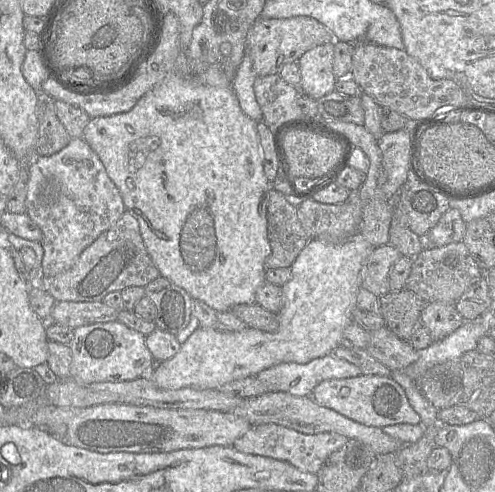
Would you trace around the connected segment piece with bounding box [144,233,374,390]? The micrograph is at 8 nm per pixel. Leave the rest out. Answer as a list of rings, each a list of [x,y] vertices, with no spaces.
[[[357,233],[339,243],[310,239],[290,267],[291,278],[281,288],[283,307],[277,314],[279,327],[273,333],[247,327],[238,332],[198,327],[190,335],[179,352],[171,359],[157,363],[144,376],[149,376],[162,389],[176,390],[185,387],[216,389],[229,382],[255,377],[261,371],[281,363],[305,364],[330,354],[341,345],[345,327],[352,322],[357,293],[361,287],[361,269],[374,247]]]

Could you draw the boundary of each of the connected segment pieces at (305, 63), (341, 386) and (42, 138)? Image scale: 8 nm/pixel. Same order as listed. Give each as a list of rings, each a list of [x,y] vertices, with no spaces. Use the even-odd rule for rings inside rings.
[[[327,42],[306,51],[299,59],[302,93],[317,100],[333,92],[337,80],[333,72],[334,42]]]
[[[359,375],[325,380],[313,389],[310,398],[320,406],[366,426],[383,428],[402,423],[416,425],[421,422],[420,416],[411,407],[402,387],[389,377]]]
[[[42,91],[38,92],[36,115],[39,123],[36,156],[51,156],[63,149],[71,137],[57,117],[55,99]]]

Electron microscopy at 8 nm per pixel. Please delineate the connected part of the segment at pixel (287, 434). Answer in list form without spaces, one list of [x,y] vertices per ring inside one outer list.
[[[260,424],[252,426],[232,447],[245,454],[285,461],[303,472],[317,474],[327,458],[347,441],[344,435],[332,432],[307,435],[277,424]]]

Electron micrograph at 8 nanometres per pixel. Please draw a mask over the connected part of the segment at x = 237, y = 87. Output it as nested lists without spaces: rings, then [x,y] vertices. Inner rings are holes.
[[[245,48],[242,61],[232,80],[232,88],[243,112],[251,119],[259,122],[263,119],[263,113],[254,93],[253,86],[256,77]]]

